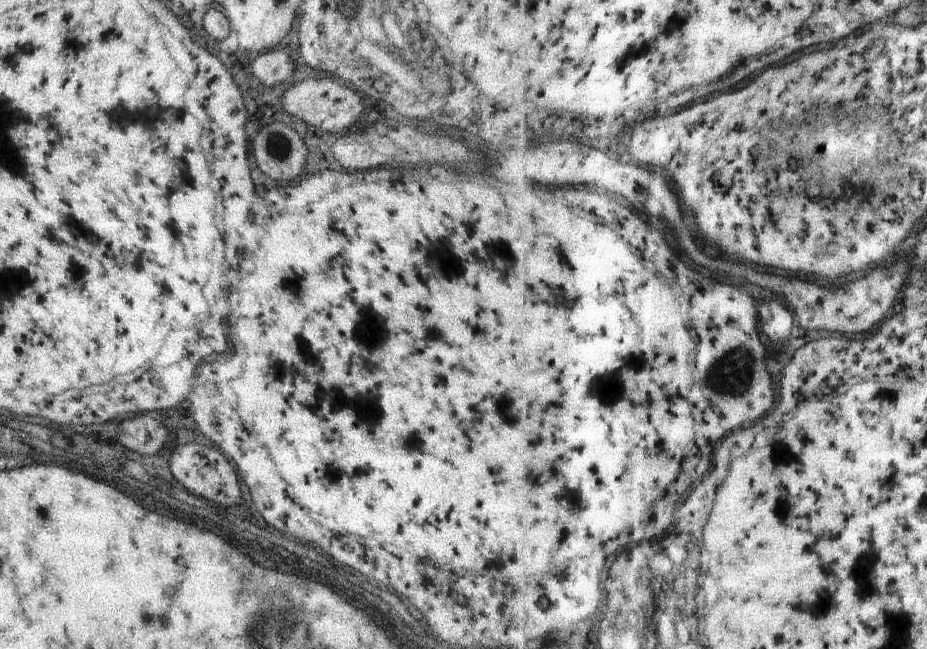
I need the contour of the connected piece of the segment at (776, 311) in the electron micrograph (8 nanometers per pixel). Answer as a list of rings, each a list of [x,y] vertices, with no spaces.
[[[770,300],[760,308],[760,316],[764,320],[766,334],[772,340],[780,342],[780,340],[788,340],[790,338],[796,318],[794,318],[792,310],[786,304],[782,304],[778,300]]]

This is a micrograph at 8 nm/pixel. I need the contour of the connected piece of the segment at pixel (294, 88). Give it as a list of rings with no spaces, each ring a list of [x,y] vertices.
[[[306,78],[302,82],[296,82],[296,84],[288,86],[288,90],[282,94],[280,102],[282,102],[284,110],[288,114],[292,114],[294,118],[300,118],[310,126],[316,126],[316,128],[332,132],[332,134],[340,134],[342,130],[356,124],[364,110],[362,100],[356,92],[352,92],[350,88],[344,88],[328,78]]]

